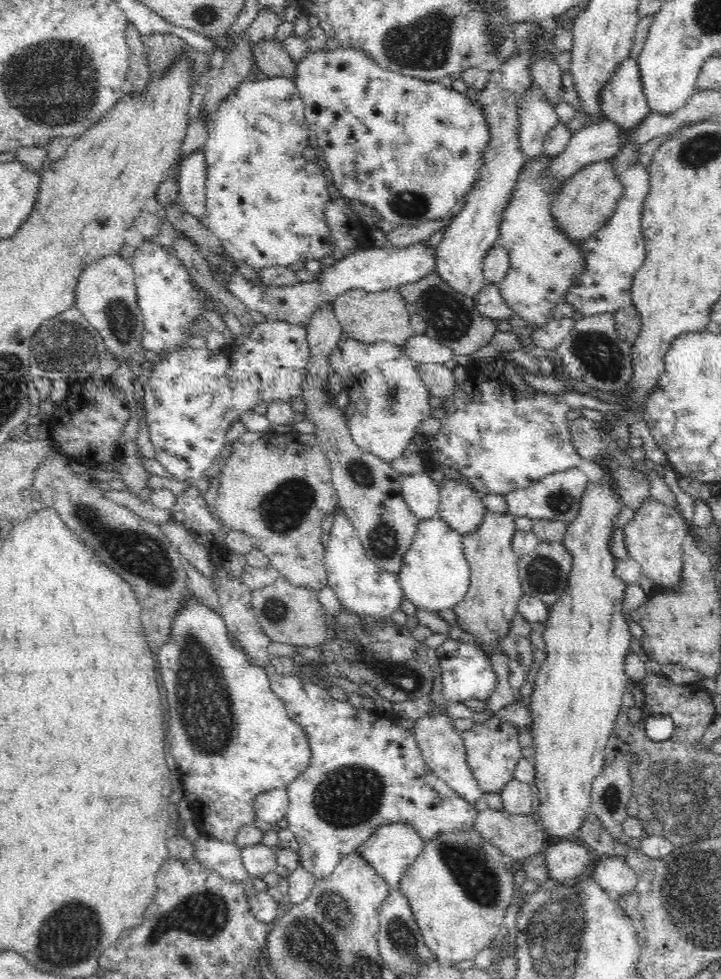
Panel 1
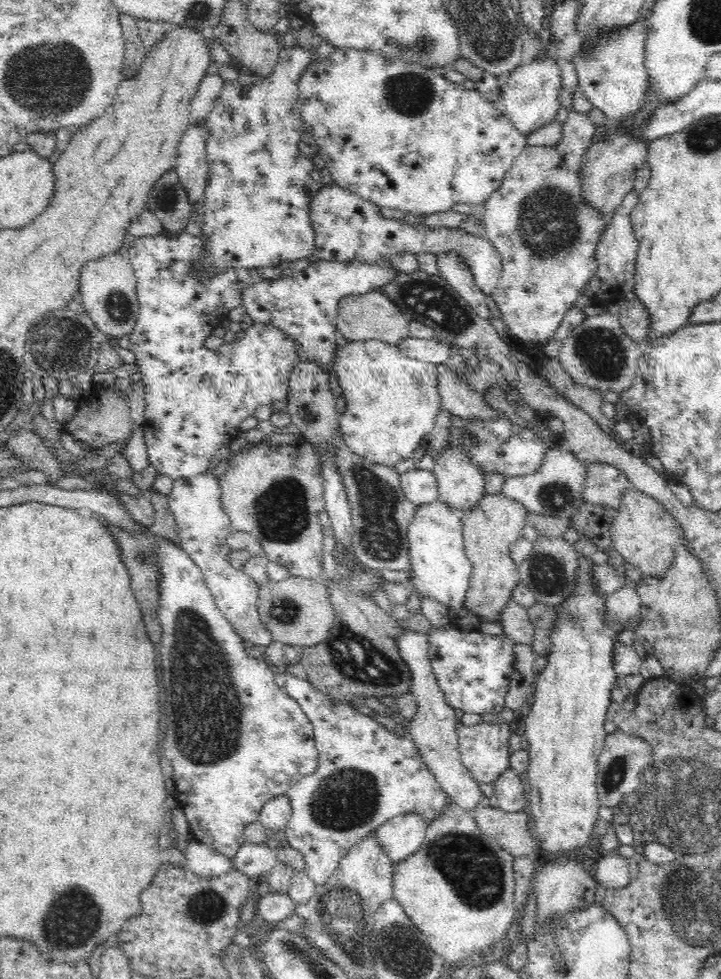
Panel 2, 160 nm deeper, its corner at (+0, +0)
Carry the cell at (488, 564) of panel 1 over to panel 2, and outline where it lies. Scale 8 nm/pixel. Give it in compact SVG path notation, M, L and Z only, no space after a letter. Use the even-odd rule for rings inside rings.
M503 492L484 494L481 502L471 509L461 514L463 543L473 566L464 606L476 615L478 620L498 622L504 607L513 598L519 582L517 564L513 561L509 548L518 538L523 537L529 513L522 503L507 498Z

